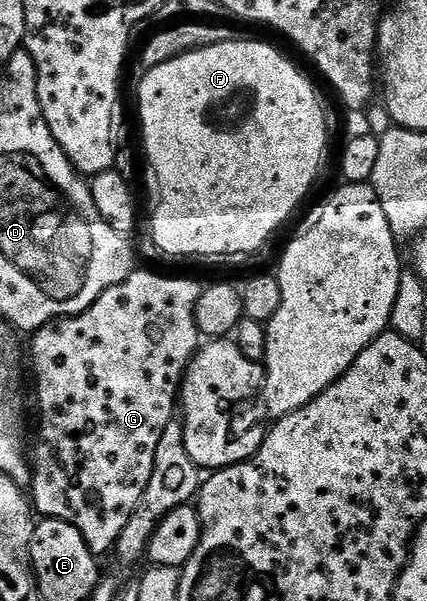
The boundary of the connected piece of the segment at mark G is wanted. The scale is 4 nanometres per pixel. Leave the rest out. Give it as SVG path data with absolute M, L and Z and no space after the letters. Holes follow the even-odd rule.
M133 270L130 277L126 277L126 281L122 281L118 285L114 285L110 289L106 289L106 293L102 293L102 297L98 297L98 301L94 301L94 305L90 309L86 309L81 315L70 315L63 319L53 319L51 323L46 324L31 336L32 339L32 371L36 374L36 403L40 406L40 428L36 431L36 444L30 447L30 503L34 508L37 516L46 519L61 519L70 525L74 525L74 529L78 529L78 533L82 533L82 537L86 541L86 545L92 550L93 555L103 557L104 554L111 552L116 546L118 537L122 533L122 529L126 529L126 521L130 521L130 513L134 513L134 509L138 505L138 501L142 497L142 493L146 493L146 485L150 481L150 473L154 473L154 452L158 449L158 440L162 437L162 429L166 429L166 425L177 414L178 396L180 394L180 385L184 381L184 373L188 370L188 364L197 353L202 343L202 336L198 325L196 324L196 302L200 299L202 287L196 284L192 279L167 279L164 275L155 275L152 271ZM148 299L153 299L152 304L148 304Z

